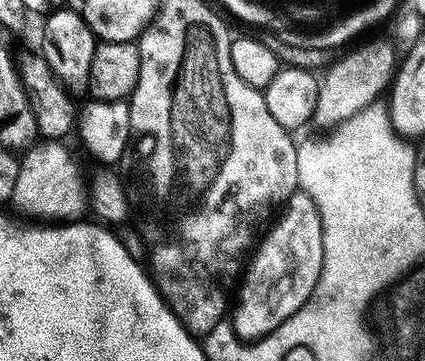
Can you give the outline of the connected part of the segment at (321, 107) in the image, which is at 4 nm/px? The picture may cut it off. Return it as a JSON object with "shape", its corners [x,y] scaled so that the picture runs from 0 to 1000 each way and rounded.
{"shape":[[[868,111],[842,133],[831,133],[805,166],[786,163],[762,191],[746,235],[746,291],[736,332],[762,360],[781,360],[812,332],[821,332],[845,305],[889,285],[901,258],[922,235],[939,186],[939,144],[915,111]]]}

